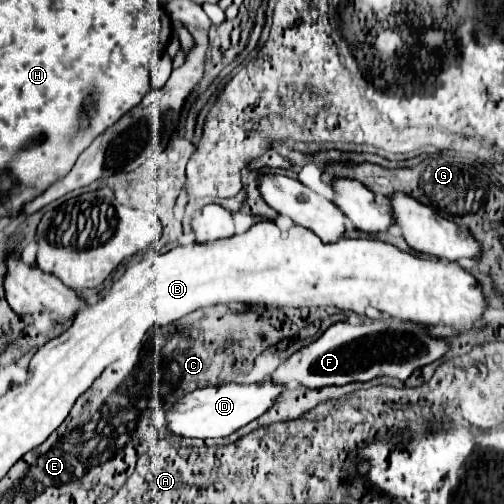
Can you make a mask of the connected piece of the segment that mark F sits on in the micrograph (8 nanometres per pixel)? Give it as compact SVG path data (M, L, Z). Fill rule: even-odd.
M379 320L371 326L353 326L349 322L337 322L325 330L325 334L297 350L283 364L279 364L269 380L273 384L289 386L303 384L307 388L323 388L323 386L341 386L353 380L373 380L375 376L393 376L405 382L413 370L427 366L439 360L449 350L445 340L429 336L421 326L413 322L395 322L395 320Z

